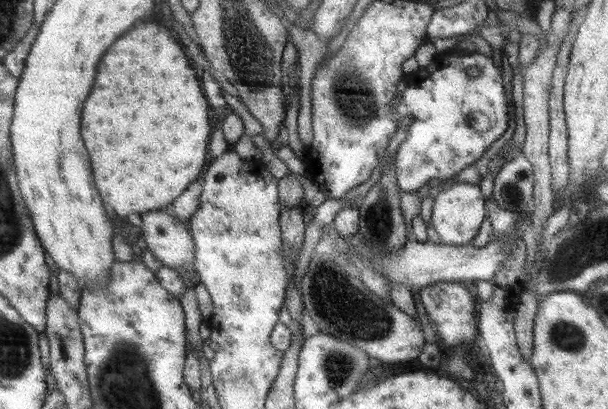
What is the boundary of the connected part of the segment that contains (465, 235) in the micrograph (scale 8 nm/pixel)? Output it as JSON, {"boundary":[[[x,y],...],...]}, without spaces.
{"boundary":[[[465,182],[453,184],[435,196],[435,204],[433,204],[433,212],[431,212],[431,226],[437,232],[441,244],[471,246],[471,242],[477,236],[485,218],[487,218],[485,198],[481,196],[479,186],[475,186],[475,184],[465,184]]]}

